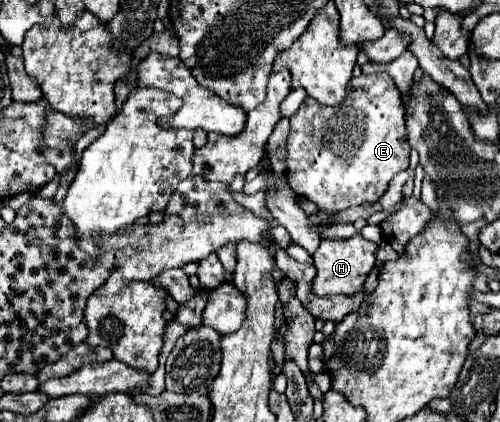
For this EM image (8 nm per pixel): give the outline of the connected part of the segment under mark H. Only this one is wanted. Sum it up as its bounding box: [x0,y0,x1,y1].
[311,235,377,297]

